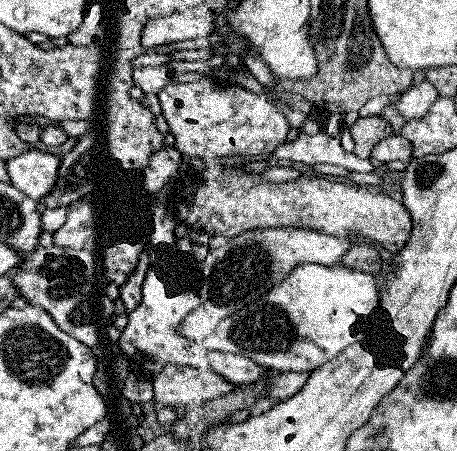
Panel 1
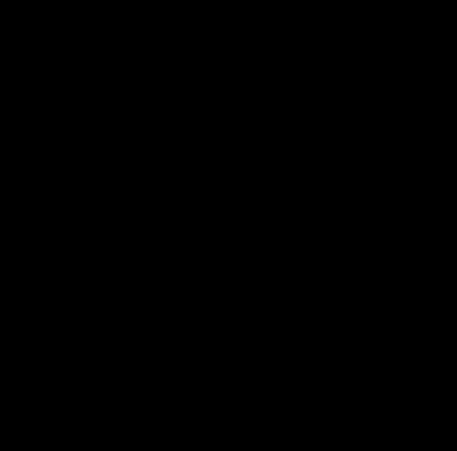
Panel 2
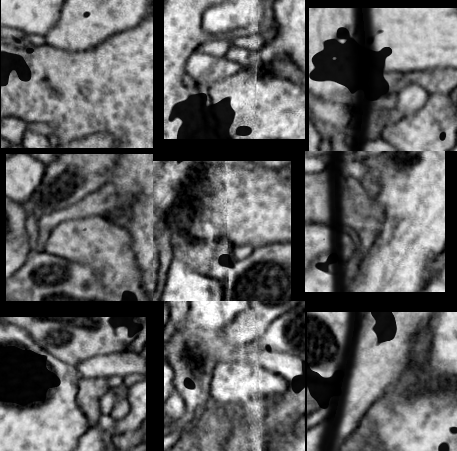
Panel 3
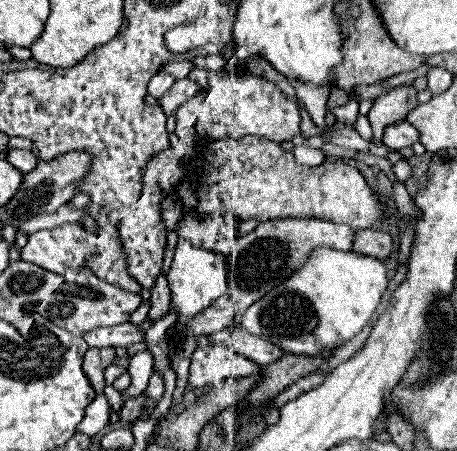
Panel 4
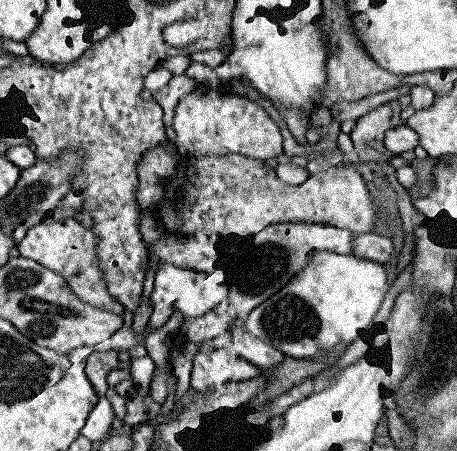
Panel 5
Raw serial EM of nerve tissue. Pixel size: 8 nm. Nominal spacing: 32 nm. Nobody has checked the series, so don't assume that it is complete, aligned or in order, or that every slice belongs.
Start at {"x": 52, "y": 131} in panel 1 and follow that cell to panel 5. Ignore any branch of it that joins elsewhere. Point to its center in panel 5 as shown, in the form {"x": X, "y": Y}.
{"x": 24, "y": 157}

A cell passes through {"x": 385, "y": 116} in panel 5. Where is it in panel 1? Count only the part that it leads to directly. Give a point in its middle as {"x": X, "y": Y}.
{"x": 366, "y": 133}

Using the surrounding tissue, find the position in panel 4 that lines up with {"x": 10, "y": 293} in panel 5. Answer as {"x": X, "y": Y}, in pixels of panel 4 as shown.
{"x": 12, "y": 298}

